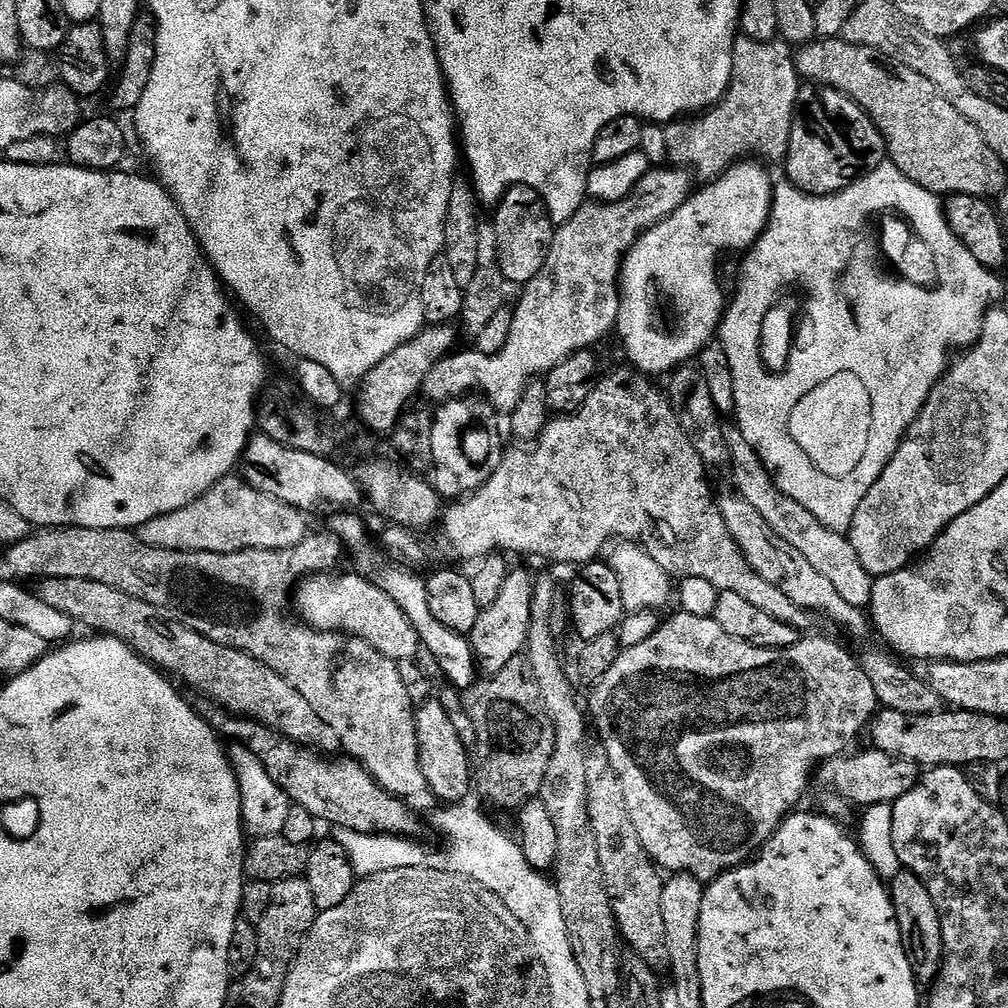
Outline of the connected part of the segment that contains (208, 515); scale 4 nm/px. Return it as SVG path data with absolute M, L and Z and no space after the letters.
M239 475L225 476L206 494L182 510L162 514L135 529L146 546L175 552L241 552L242 550L286 550L298 546L309 535L305 513L265 492L254 490Z

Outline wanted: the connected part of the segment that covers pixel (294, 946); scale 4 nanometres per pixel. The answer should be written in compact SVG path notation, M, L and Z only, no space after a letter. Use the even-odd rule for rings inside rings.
M295 876L273 884L270 894L270 910L266 910L266 914L262 914L262 918L256 924L258 954L260 955L256 959L257 973L269 974L269 979L275 980L281 977L286 969L291 968L300 945L303 944L308 931L312 929L317 915L314 894L310 894L307 880Z

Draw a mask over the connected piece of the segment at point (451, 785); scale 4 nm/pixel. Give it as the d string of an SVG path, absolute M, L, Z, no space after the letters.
M438 700L425 701L417 709L415 717L419 765L422 766L423 777L441 803L463 803L474 786L472 762L467 745L462 743L461 736Z

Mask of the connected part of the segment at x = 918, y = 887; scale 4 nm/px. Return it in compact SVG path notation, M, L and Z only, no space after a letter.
M901 870L896 877L890 880L888 889L912 973L915 974L919 985L930 986L935 983L940 974L944 951L940 915L937 908L934 906L933 899L930 898L930 892L926 890L925 884L910 871Z

